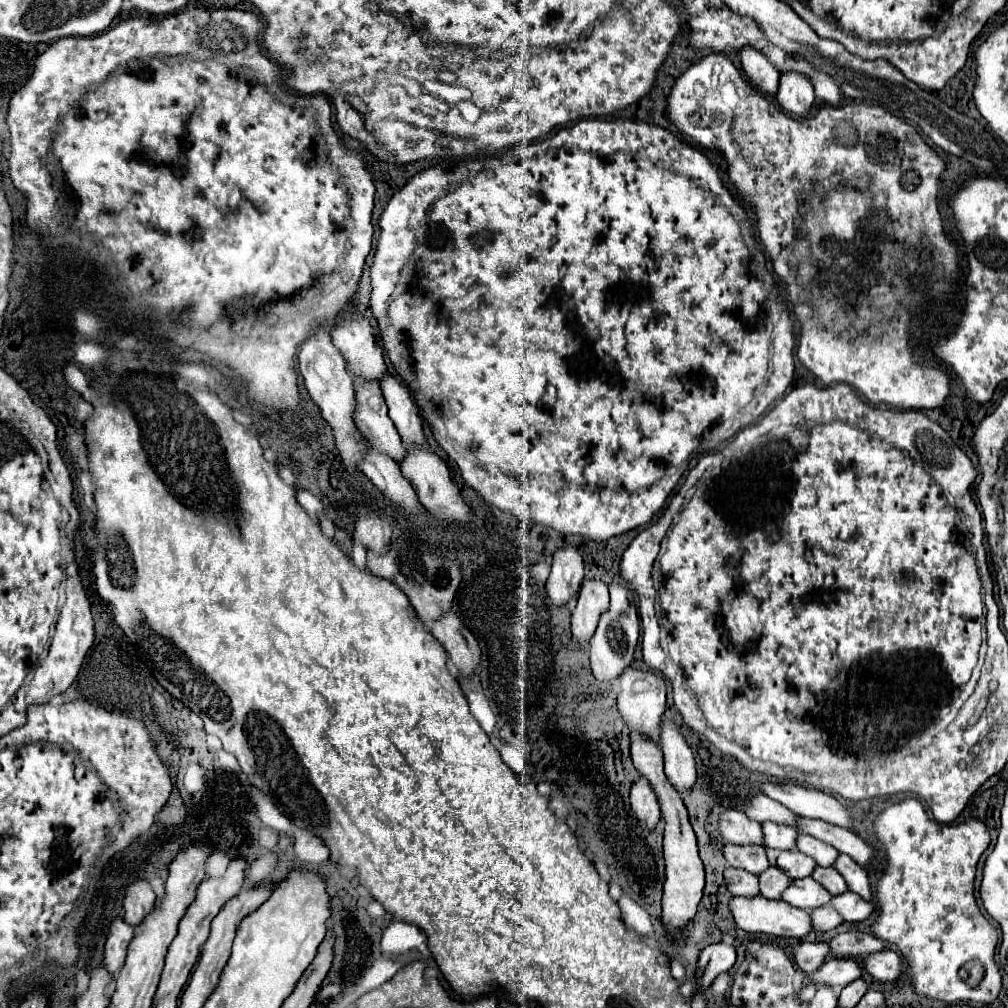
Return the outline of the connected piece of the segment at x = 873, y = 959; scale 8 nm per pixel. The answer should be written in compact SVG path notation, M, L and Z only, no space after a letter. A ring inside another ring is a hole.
M893 950L875 952L875 954L867 956L863 966L873 978L877 978L881 982L895 982L895 980L899 980L899 976L901 976L901 972L905 968L901 956L897 952L893 952Z

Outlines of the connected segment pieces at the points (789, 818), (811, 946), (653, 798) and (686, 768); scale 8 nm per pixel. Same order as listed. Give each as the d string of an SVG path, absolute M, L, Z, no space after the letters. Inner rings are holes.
M759 794L759 796L751 798L745 804L745 814L751 820L757 820L757 822L767 822L769 820L769 822L787 824L787 826L797 826L799 824L799 816L795 812L791 812L783 804L777 804L775 800L771 800L765 794Z
M803 942L799 948L795 948L793 956L795 964L805 974L813 974L831 958L831 948L827 942Z
M641 776L631 788L631 810L635 812L639 822L649 830L655 828L657 820L661 818L657 794L645 776Z
M663 718L659 730L659 744L665 754L665 774L679 792L689 792L697 780L693 752L673 720Z

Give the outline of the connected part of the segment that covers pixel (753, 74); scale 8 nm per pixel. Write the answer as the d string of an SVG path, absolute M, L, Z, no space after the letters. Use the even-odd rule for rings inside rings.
M749 46L741 48L739 56L741 56L741 66L743 66L745 74L749 76L749 80L759 90L763 90L767 94L775 94L777 80L779 80L777 68L765 56L761 56L761 52L757 48L749 48Z

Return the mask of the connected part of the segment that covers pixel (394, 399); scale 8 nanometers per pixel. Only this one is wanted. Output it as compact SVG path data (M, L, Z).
M385 372L379 380L387 408L389 418L397 426L397 432L401 434L405 444L425 444L423 436L423 422L419 418L419 410L409 394L409 388L403 384L403 380L397 374Z

